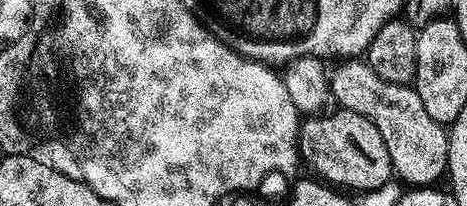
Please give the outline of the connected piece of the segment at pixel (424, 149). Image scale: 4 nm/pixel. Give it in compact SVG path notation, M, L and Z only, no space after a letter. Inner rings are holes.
M342 60L337 65L339 66L335 70L331 69L328 74L331 99L341 109L360 112L364 120L372 120L372 124L376 124L380 137L384 140L384 148L388 148L393 173L407 187L433 187L437 183L434 181L441 174L443 177L447 173L450 143L447 127L428 116L413 85L401 86L382 80L376 76L376 72L372 72L365 60Z

